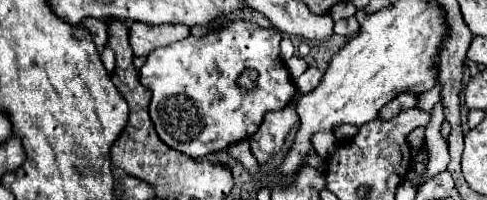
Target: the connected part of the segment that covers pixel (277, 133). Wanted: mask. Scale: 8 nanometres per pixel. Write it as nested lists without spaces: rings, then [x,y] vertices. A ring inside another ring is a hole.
[[[288,104],[286,108],[282,108],[278,112],[268,112],[264,116],[258,132],[248,138],[252,154],[256,156],[256,160],[260,164],[270,160],[276,152],[280,152],[280,148],[284,144],[284,138],[286,138],[288,130],[296,124],[296,120],[298,120],[298,114],[296,114],[296,108],[292,104]],[[262,142],[268,144],[268,146],[264,146]]]

